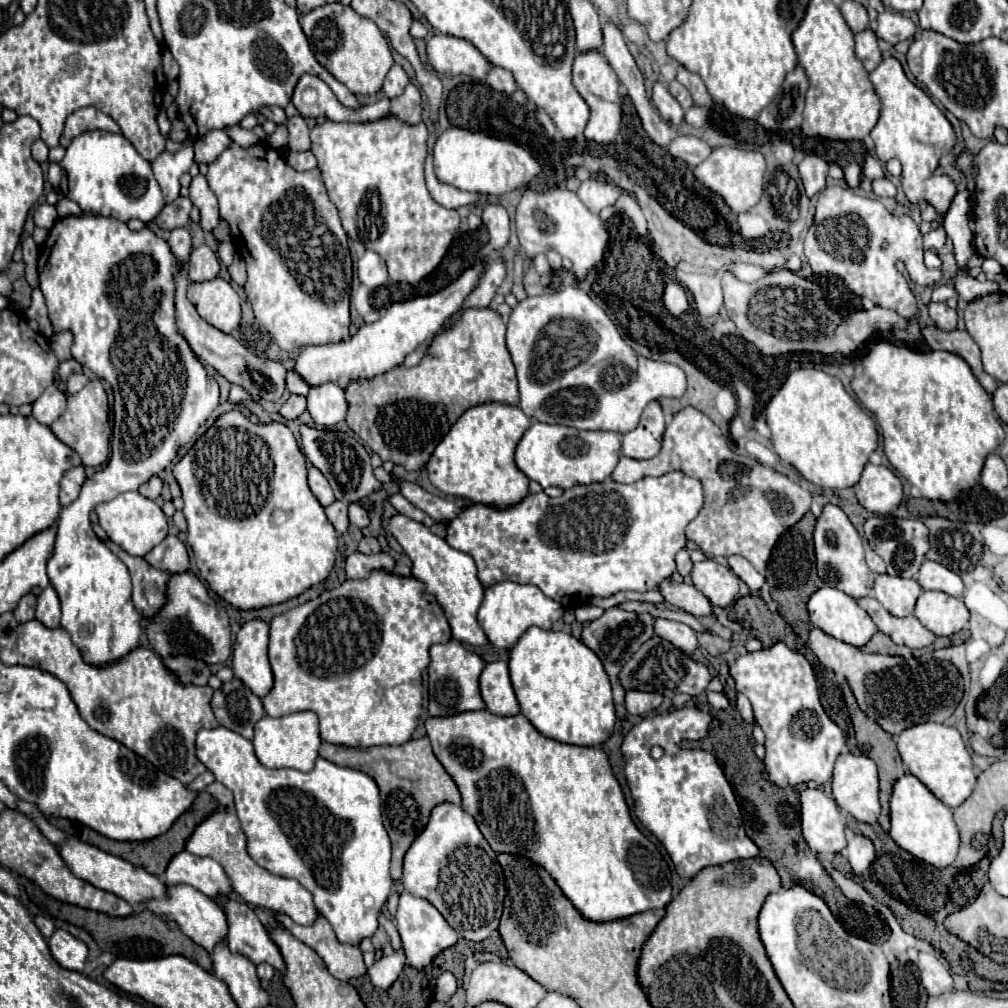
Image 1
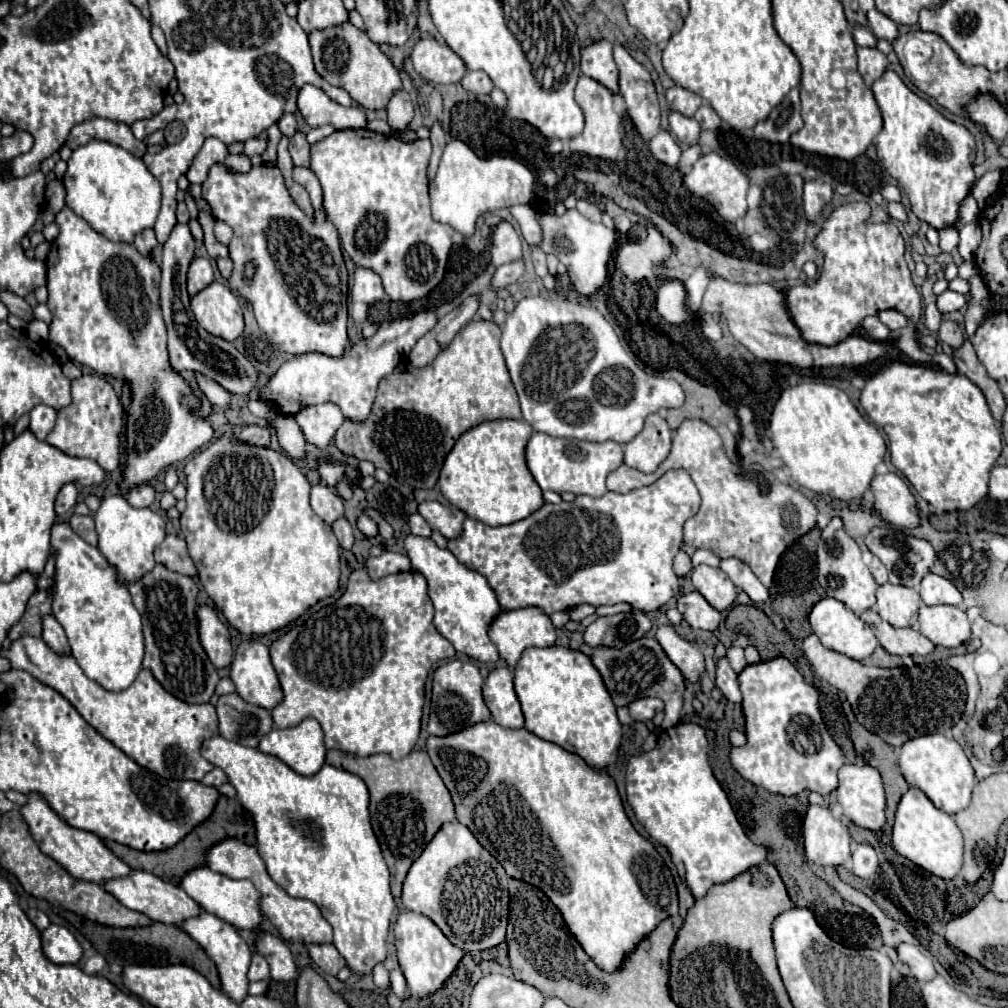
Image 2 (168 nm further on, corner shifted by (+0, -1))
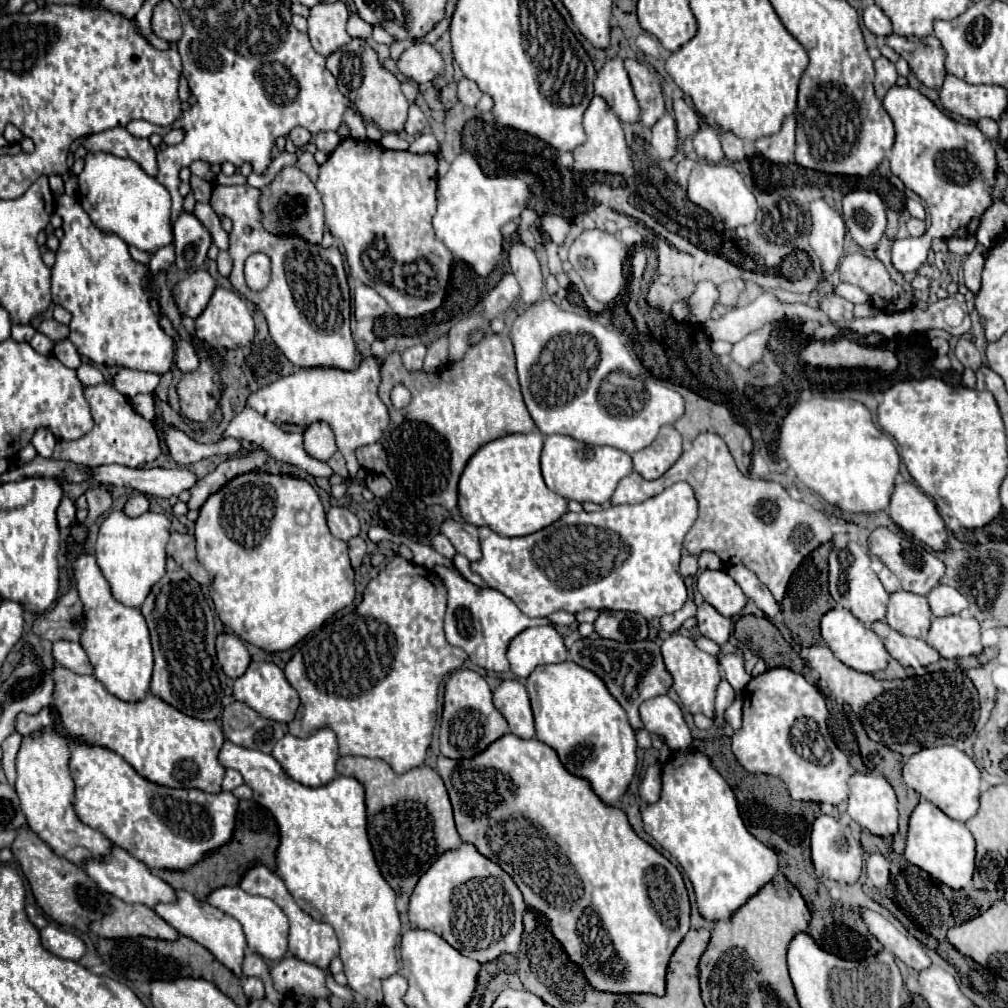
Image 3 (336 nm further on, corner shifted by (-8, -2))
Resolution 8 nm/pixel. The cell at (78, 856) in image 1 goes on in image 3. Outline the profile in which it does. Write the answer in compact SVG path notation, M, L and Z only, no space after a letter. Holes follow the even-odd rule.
M35 731L23 737L15 759L15 791L21 799L21 809L27 817L27 825L47 843L59 857L67 857L73 863L85 863L91 857L107 857L111 851L111 841L97 829L85 825L75 809L75 783L69 771L69 743L57 731L45 733Z

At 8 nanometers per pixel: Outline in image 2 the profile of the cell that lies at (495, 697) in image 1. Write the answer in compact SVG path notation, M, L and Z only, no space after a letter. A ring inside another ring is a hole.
M495 668L485 684L483 698L491 718L505 728L523 728L523 712L513 690L513 674L509 668Z

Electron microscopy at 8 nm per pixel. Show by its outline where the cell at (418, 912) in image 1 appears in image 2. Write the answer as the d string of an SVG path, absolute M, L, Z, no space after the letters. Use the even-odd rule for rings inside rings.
M401 910L397 914L393 934L395 934L399 966L405 974L411 994L417 998L423 998L423 996L439 990L441 984L451 976L451 972L457 968L459 960L465 954L461 948L453 946L447 940L447 936L439 930L439 926L429 916L413 912L413 910Z

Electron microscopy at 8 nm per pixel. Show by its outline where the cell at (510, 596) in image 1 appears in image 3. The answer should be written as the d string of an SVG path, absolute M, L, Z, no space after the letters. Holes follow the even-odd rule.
M553 625L531 627L511 641L507 659L513 675L517 679L527 679L537 665L567 661L567 649L563 645L563 637Z

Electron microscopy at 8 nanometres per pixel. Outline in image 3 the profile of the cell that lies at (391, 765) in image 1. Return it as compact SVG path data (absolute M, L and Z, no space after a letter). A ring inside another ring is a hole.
M341 757L337 773L357 779L365 789L367 835L381 875L397 893L397 909L405 915L409 897L421 875L443 853L461 845L443 779L427 765L397 775L385 761L367 757Z

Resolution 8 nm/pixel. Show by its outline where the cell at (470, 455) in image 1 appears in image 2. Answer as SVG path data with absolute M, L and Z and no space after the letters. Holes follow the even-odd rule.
M489 420L459 436L447 454L437 486L445 500L483 524L503 526L523 520L543 504L541 488L525 464L525 444L533 428L525 420Z

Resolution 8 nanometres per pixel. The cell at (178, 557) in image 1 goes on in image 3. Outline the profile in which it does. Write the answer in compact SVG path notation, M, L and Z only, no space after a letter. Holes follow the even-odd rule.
M173 533L167 543L167 555L173 557L199 585L209 583L209 573L199 565L195 557L195 537Z

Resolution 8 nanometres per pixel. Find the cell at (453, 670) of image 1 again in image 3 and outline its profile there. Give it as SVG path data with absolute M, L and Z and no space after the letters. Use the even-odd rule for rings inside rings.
M469 669L455 671L445 685L445 707L439 737L441 755L449 759L471 759L507 733L509 733L507 721L493 705L487 681L479 673Z

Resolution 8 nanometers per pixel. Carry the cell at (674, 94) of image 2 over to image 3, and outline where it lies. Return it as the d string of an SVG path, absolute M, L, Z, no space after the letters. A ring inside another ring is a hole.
M683 99L675 101L673 109L675 109L675 123L677 123L677 137L679 137L679 141L685 141L687 137L697 133L699 117Z

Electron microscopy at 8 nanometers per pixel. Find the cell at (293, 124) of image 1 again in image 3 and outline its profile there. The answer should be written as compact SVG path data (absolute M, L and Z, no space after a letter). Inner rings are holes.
M299 151L299 153L297 153L297 167L299 167L311 181L317 181L319 165L317 165L313 153L309 153L309 151Z

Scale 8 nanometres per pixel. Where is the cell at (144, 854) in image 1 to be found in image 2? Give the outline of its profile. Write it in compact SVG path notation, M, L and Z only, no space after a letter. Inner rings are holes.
M219 796L215 810L211 812L211 816L201 822L199 826L195 826L181 842L177 842L173 848L161 850L161 852L141 852L141 850L133 850L125 844L119 842L111 842L111 840L103 840L103 844L115 854L119 856L125 864L129 864L133 870L145 870L145 872L153 872L155 876L179 884L179 880L185 876L185 872L189 872L195 866L203 864L203 848L207 848L207 844L215 844L215 840L223 840L223 836L239 836L239 840L245 840L247 844L255 844L255 830L253 830L253 820L249 816L249 812L237 802L237 800L227 800L225 796Z

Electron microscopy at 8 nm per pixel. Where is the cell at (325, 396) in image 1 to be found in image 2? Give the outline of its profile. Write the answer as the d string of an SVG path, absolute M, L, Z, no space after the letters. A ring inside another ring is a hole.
M323 402L323 404L301 408L295 414L295 420L301 426L307 442L315 444L317 448L327 448L337 428L343 424L345 416L337 404Z

